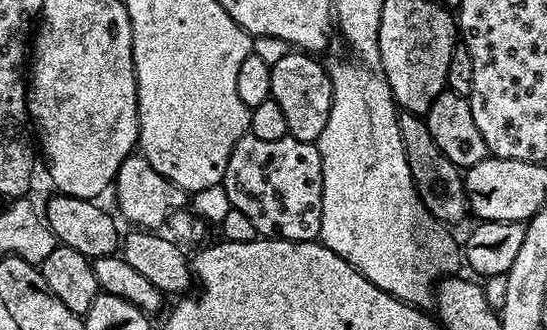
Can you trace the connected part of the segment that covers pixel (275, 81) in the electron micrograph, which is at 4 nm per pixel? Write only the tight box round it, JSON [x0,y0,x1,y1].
[271,52,332,142]

